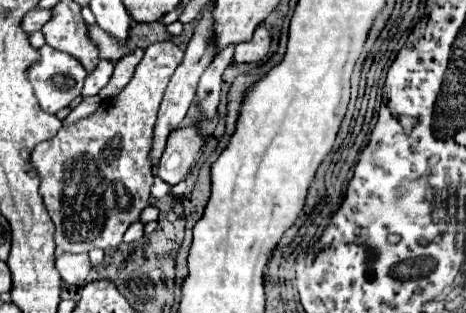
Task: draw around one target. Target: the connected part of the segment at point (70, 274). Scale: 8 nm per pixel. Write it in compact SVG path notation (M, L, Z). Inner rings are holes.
M60 255L56 257L56 269L68 285L82 285L90 273L90 259L88 255Z

